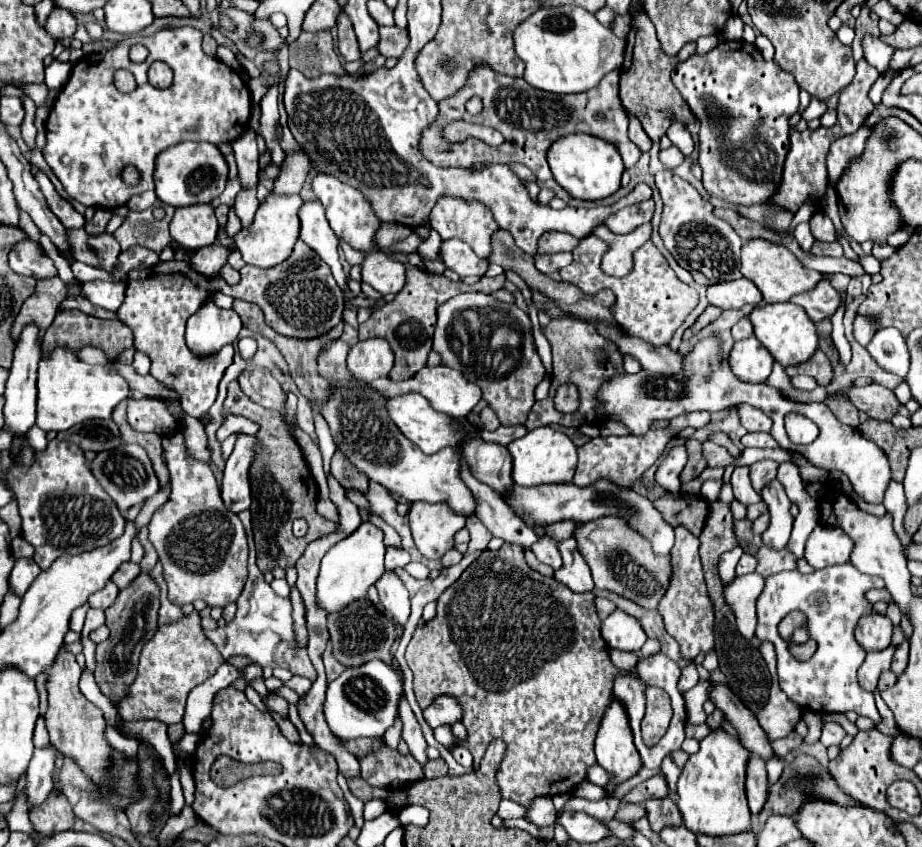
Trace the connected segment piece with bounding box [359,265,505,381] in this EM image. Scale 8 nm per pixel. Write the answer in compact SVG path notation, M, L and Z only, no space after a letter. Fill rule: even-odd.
M407 265L407 283L405 287L395 295L393 301L385 303L383 307L375 309L371 317L359 325L359 339L361 337L385 337L391 343L391 349L395 353L395 367L389 373L389 379L403 381L413 377L419 369L425 367L427 355L431 351L431 339L433 329L437 323L437 307L449 301L451 297L463 293L463 291L481 291L481 293L493 293L501 289L505 283L505 275L497 275L493 279L483 277L475 285L467 283L453 283L443 275L433 275L427 271L421 271L413 265Z

